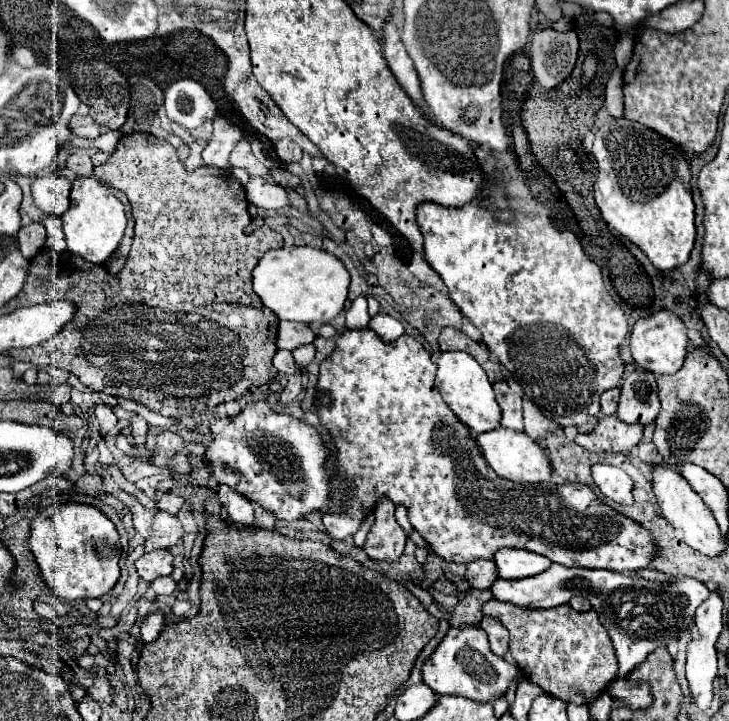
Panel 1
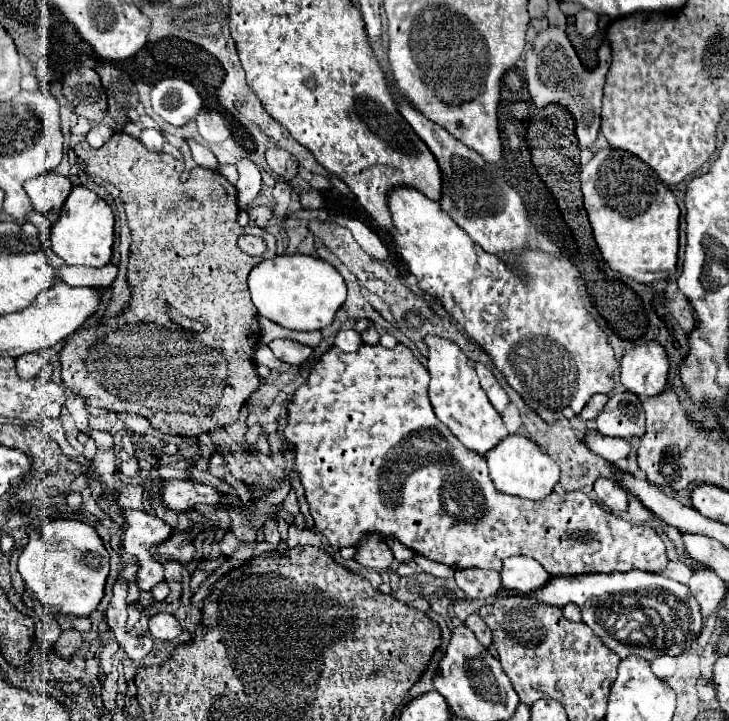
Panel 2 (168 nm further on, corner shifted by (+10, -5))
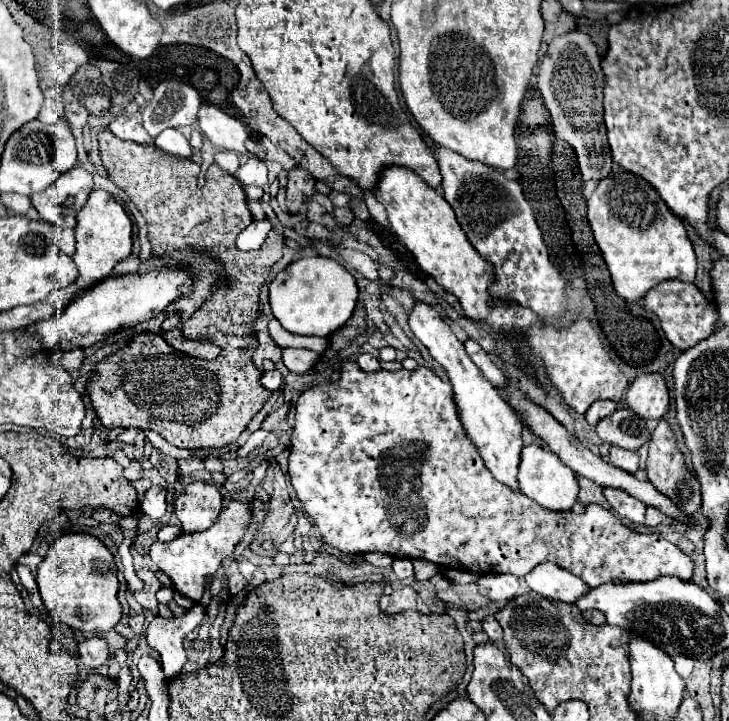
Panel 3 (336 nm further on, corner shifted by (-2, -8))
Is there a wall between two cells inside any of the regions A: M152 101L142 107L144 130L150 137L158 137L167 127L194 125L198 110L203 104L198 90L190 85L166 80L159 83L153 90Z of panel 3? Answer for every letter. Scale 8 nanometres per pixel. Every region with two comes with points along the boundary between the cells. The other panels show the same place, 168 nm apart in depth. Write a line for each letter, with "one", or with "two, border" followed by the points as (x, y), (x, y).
A: one

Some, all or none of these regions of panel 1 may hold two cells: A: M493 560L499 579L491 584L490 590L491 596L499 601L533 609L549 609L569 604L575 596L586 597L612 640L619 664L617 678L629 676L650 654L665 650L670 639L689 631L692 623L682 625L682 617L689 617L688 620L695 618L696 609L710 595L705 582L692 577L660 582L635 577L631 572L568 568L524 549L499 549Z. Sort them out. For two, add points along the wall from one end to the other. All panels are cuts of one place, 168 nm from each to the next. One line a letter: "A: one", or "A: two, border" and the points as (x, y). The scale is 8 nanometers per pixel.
A: two, border (553, 562), (541, 573), (532, 576), (516, 579), (499, 578)

